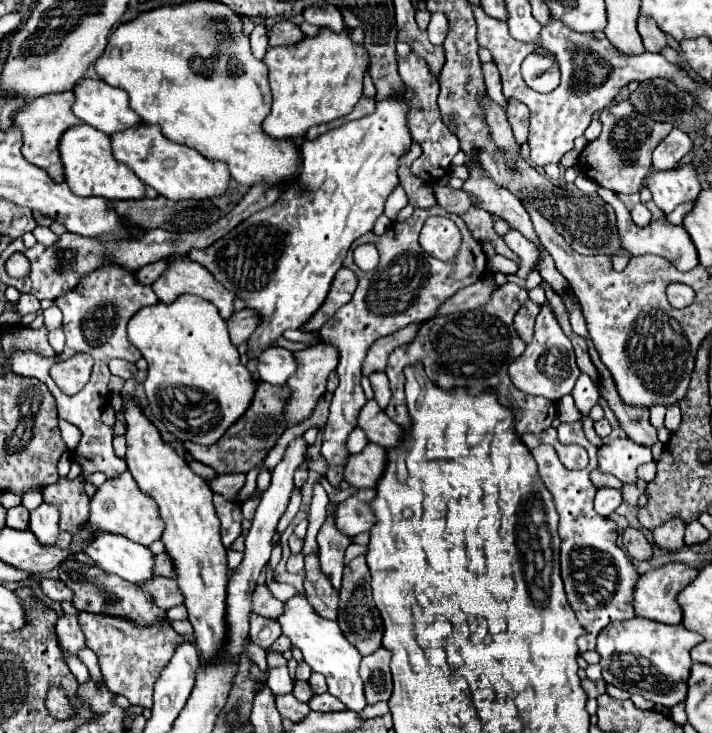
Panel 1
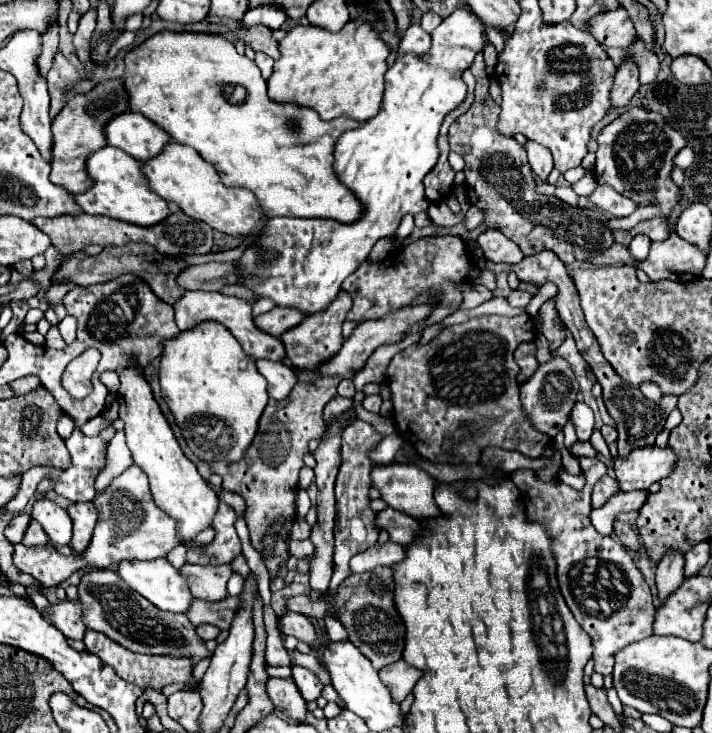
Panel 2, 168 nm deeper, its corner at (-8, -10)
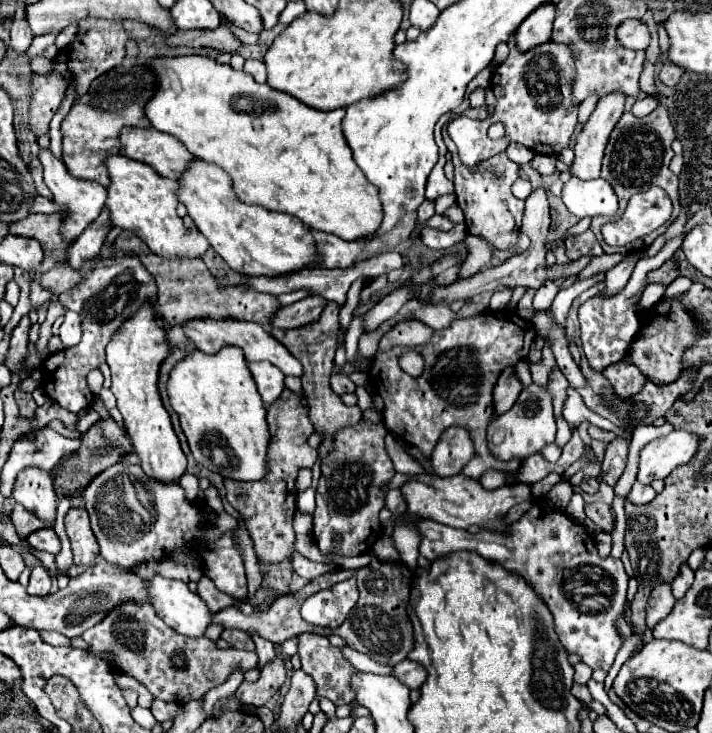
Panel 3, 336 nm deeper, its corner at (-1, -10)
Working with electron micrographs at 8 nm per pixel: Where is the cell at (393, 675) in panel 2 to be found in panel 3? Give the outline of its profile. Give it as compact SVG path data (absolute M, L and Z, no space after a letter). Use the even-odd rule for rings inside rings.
M405 659L393 667L393 677L399 679L409 689L419 689L423 685L423 681L427 679L425 669L419 663L413 663L409 659Z

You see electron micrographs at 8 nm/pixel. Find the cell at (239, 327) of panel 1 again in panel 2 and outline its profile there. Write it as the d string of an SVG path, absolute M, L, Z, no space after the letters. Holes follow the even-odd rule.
M274 307L272 311L254 317L254 323L264 333L280 337L284 331L296 327L304 317L306 315L302 315L302 311L294 311L292 307Z

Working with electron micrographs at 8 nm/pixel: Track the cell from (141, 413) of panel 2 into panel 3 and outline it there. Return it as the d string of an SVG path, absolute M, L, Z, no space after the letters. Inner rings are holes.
M141 307L141 311L115 333L115 339L107 345L107 365L111 369L111 391L117 397L117 409L123 415L127 437L141 459L141 469L159 483L179 483L187 469L187 459L157 391L159 363L169 355L169 347L165 331L153 321L155 315L157 311L153 307Z

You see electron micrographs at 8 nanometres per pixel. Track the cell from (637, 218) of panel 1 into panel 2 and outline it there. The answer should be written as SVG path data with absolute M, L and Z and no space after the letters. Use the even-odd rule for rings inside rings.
M636 235L636 237L630 241L628 249L630 249L632 259L634 259L636 263L642 263L642 261L646 259L648 251L650 251L650 239L648 239L646 235Z

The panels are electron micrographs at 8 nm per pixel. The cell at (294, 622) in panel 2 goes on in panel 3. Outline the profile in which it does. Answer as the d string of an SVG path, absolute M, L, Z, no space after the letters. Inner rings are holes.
M301 633L295 637L299 645L301 669L317 683L317 695L331 699L335 705L347 705L355 699L349 687L349 675L355 671L349 661L325 637Z

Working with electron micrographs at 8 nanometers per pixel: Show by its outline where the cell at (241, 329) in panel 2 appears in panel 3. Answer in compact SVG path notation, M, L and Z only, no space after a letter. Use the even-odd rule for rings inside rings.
M199 317L199 319L187 319L181 327L183 327L187 339L191 339L201 351L215 353L223 345L237 345L237 347L243 349L247 361L269 361L275 367L279 367L285 375L301 377L303 369L299 367L299 361L291 353L287 353L287 349L279 341L275 341L271 337L271 333L259 323L249 323L249 321L243 321L243 319L233 319L233 317L223 317L223 319Z

